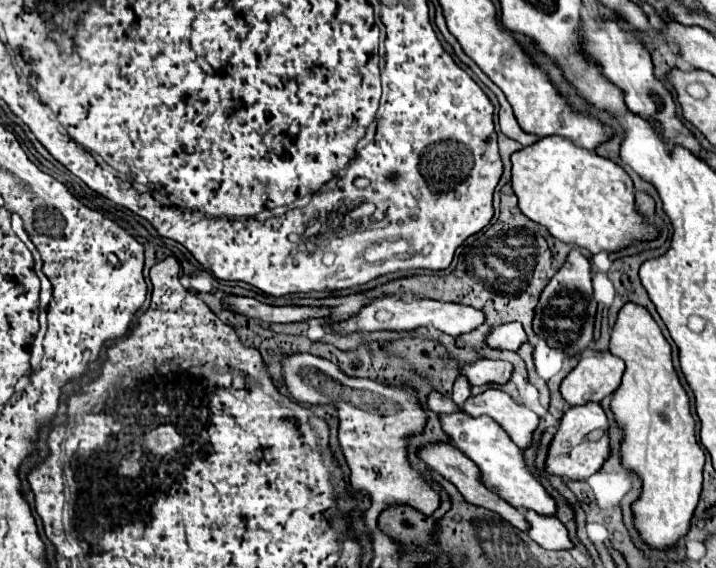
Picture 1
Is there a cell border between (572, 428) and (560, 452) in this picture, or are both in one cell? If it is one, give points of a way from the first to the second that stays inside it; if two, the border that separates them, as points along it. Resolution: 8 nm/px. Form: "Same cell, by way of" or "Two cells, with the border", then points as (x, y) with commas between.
Same cell, by way of (561, 439)

